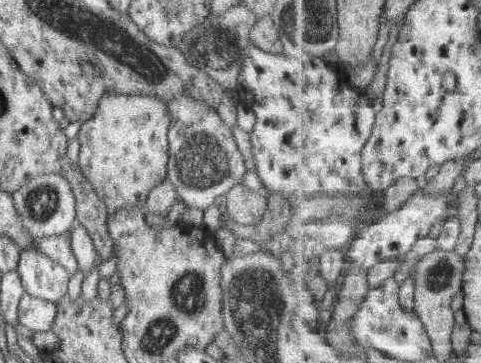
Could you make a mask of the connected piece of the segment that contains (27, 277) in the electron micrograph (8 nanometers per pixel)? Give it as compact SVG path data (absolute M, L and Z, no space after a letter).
M20 249L19 273L24 292L54 303L66 299L69 273L35 249Z

